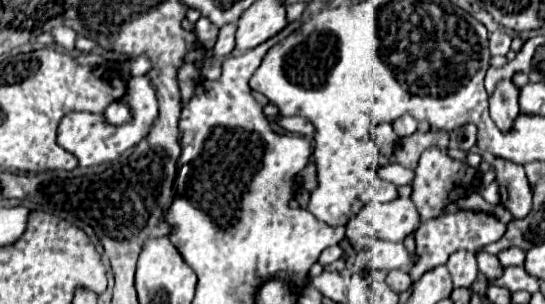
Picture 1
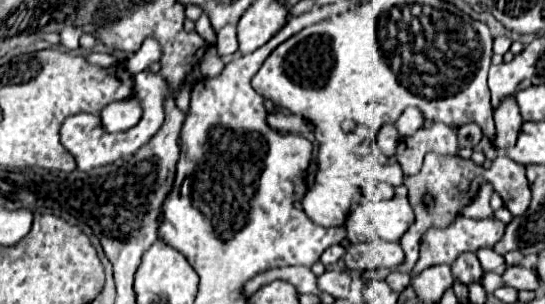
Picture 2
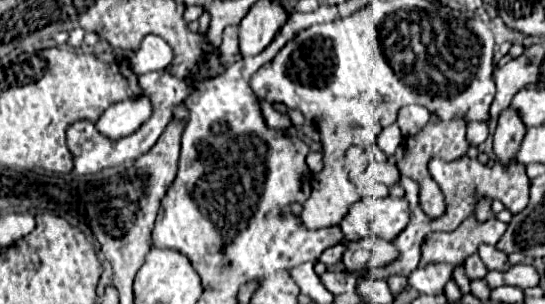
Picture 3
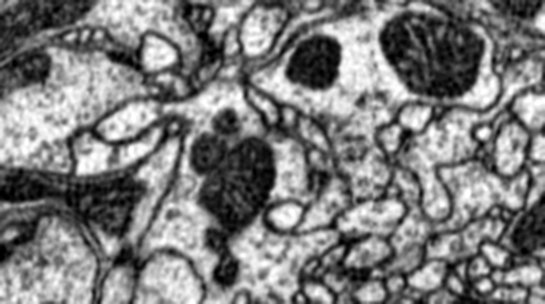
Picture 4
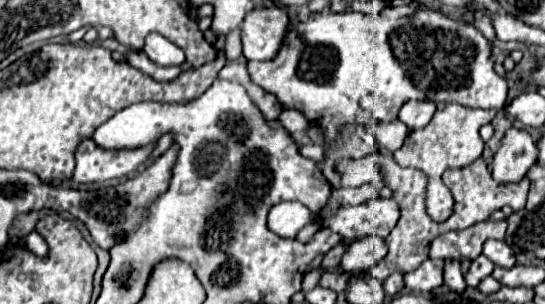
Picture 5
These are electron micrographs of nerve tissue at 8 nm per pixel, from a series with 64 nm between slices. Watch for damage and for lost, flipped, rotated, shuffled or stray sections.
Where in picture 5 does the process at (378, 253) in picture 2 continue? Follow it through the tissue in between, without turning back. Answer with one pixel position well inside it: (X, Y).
(364, 253)

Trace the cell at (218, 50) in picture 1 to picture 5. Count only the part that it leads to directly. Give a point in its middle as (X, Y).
(233, 51)

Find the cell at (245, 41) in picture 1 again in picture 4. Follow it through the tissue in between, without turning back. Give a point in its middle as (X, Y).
(259, 30)

